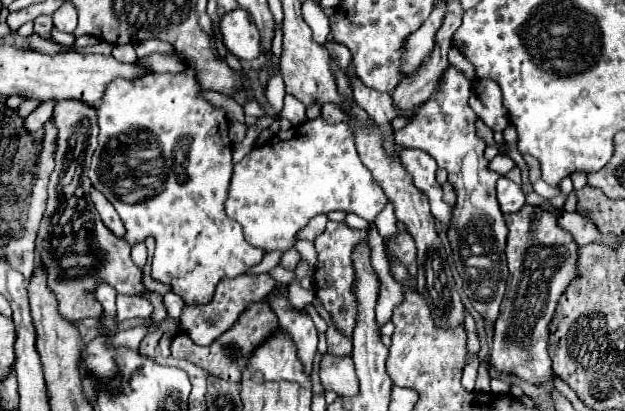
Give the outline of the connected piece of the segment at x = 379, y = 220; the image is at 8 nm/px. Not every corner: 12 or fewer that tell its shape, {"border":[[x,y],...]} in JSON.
{"border":[[391,202],[375,218],[385,242],[397,236],[397,216]]}

